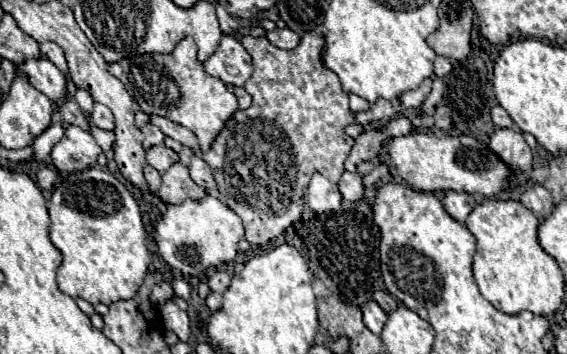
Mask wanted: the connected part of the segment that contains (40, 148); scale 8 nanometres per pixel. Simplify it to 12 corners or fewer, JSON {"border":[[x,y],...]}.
{"border":[[60,123],[50,125],[32,143],[34,159],[46,161],[64,137]]}

